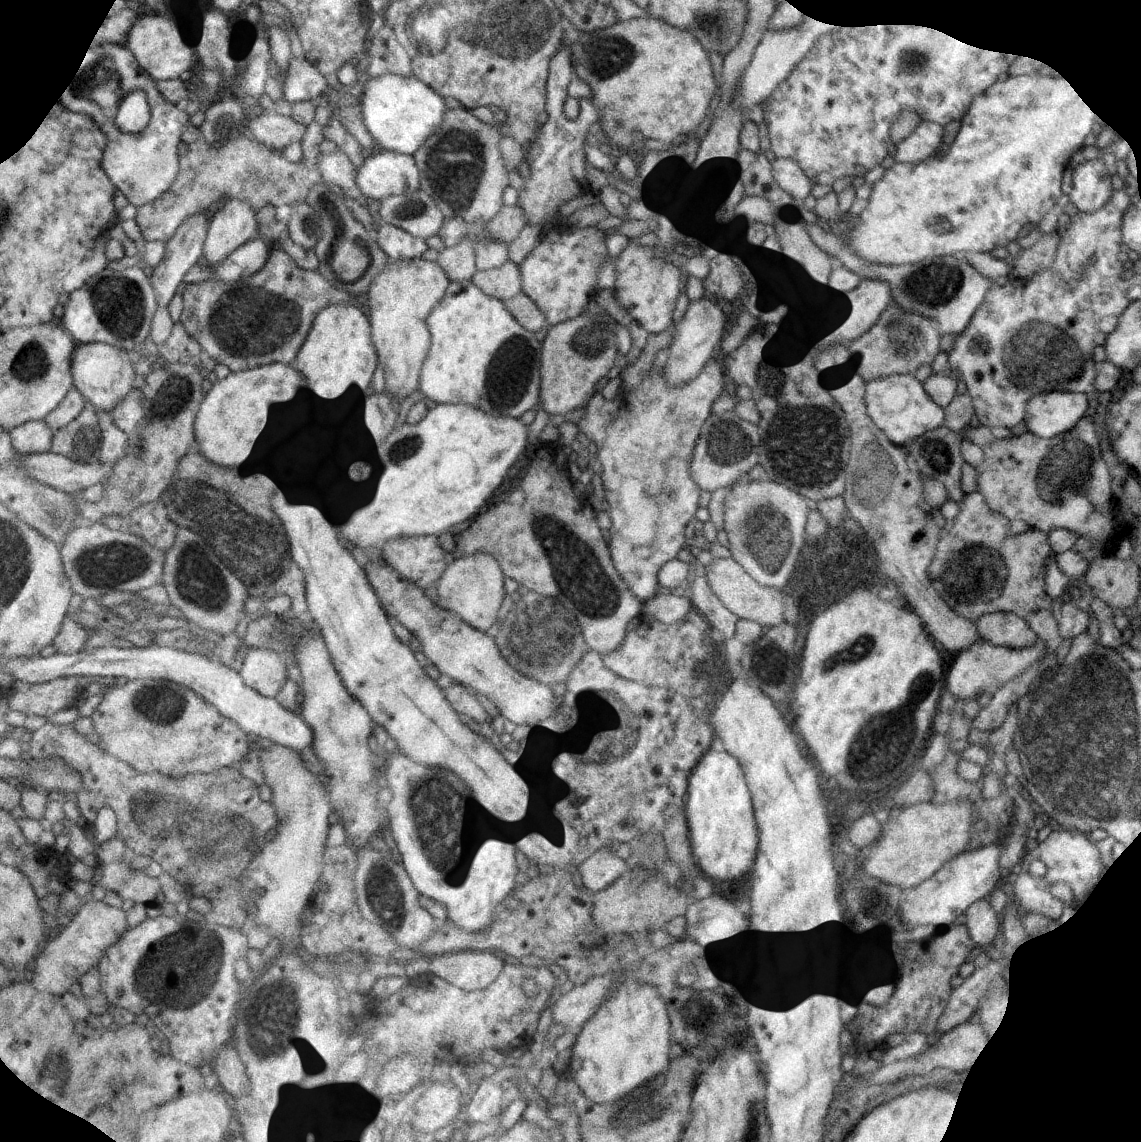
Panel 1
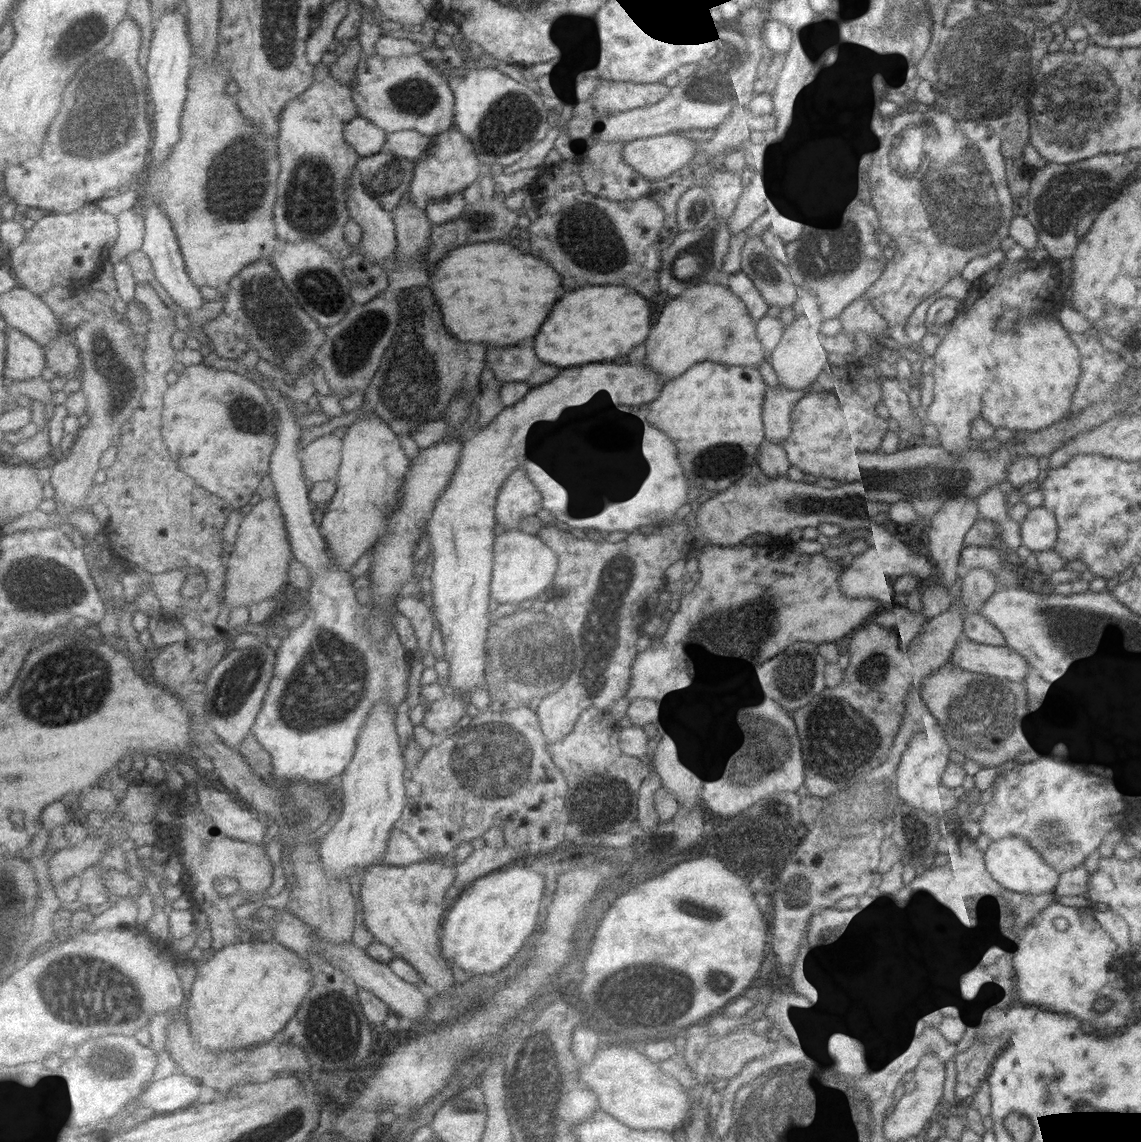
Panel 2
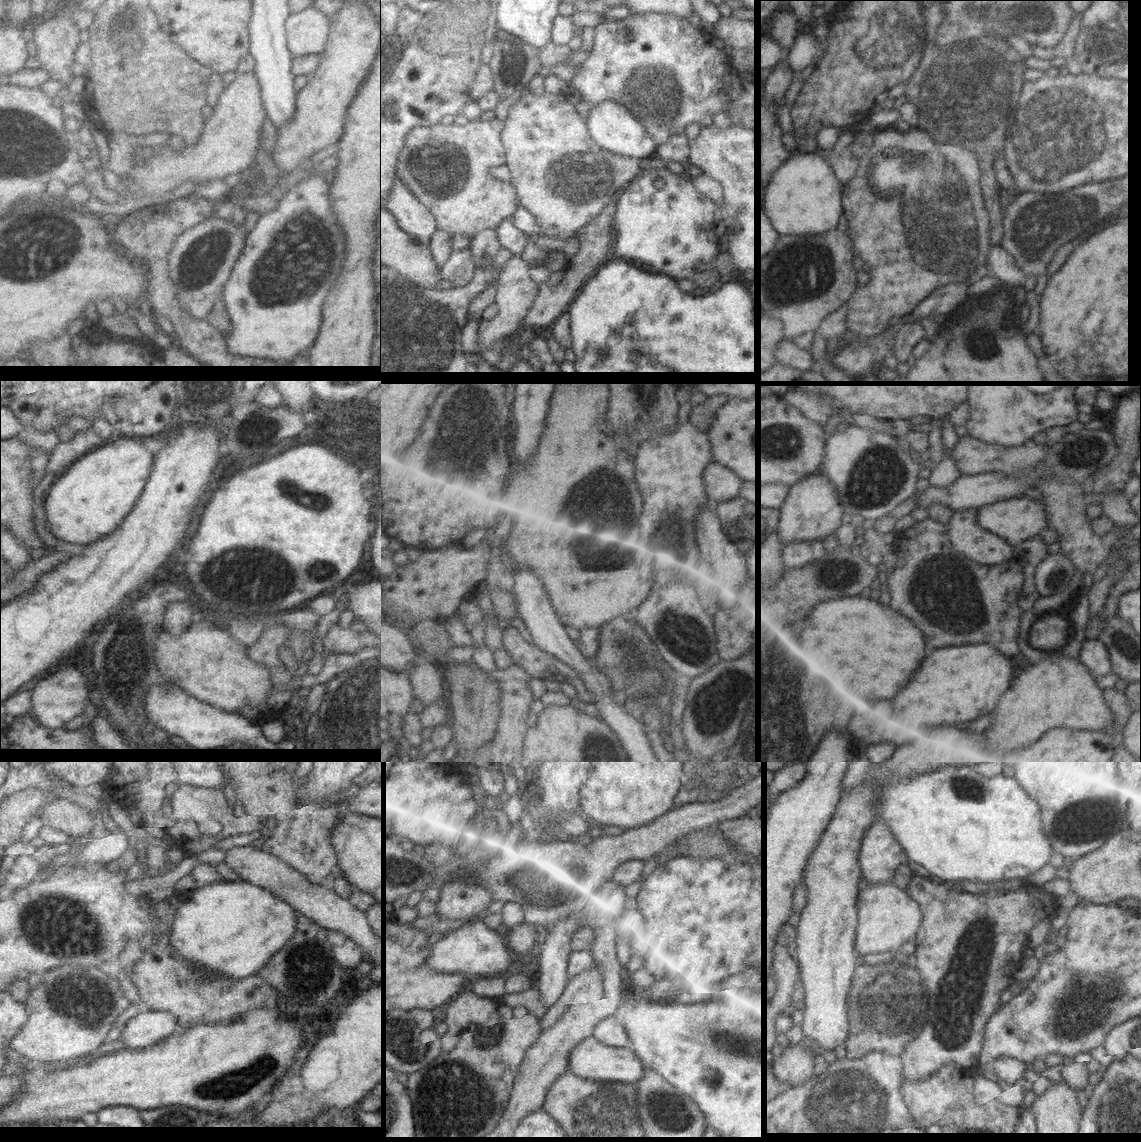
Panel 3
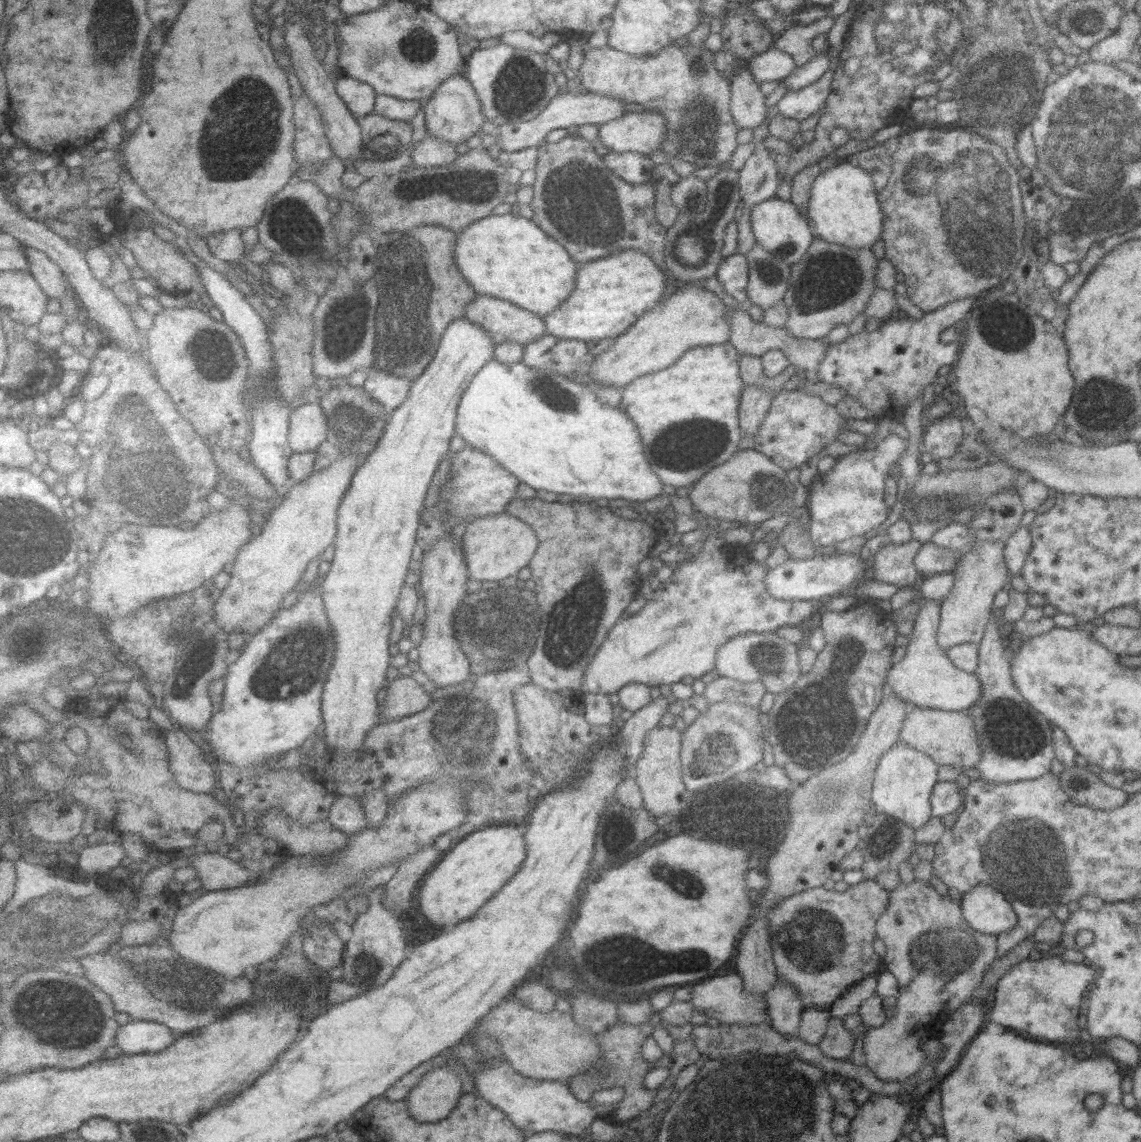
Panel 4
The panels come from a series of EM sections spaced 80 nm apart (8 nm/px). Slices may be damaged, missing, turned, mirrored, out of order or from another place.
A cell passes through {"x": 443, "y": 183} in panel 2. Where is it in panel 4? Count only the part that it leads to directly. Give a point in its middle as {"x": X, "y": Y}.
{"x": 455, "y": 112}

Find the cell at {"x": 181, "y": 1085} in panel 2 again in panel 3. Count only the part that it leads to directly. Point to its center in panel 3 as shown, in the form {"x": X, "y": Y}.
{"x": 149, "y": 1027}

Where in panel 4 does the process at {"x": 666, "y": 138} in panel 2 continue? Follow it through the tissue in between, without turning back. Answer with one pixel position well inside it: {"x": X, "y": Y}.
{"x": 642, "y": 133}

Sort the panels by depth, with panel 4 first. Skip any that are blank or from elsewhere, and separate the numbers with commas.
4, 1, 3, 2

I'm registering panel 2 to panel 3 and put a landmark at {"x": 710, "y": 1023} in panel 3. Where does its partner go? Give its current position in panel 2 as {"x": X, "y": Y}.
{"x": 1084, "y": 616}

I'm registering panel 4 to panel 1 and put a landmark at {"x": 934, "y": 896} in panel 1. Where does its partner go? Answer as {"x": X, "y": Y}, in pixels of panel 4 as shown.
{"x": 528, "y": 1097}

